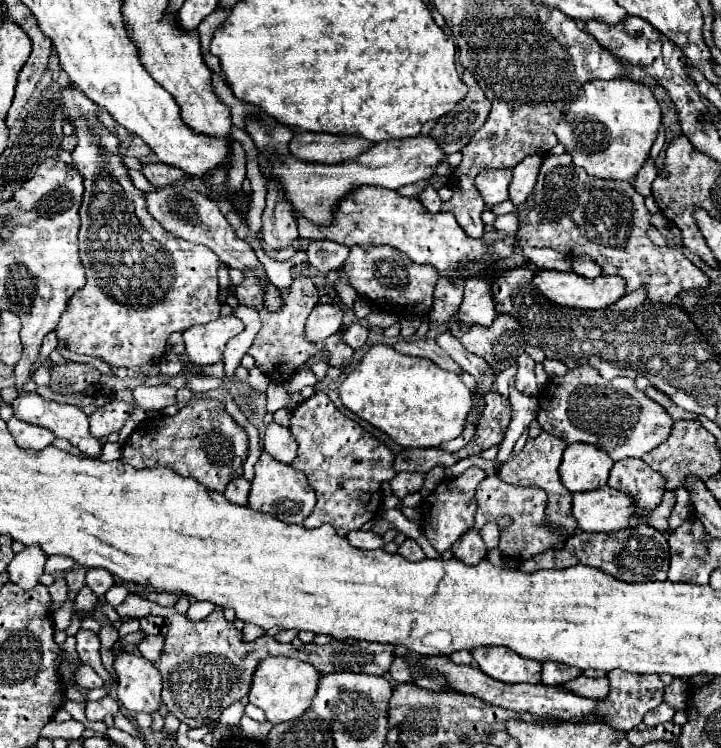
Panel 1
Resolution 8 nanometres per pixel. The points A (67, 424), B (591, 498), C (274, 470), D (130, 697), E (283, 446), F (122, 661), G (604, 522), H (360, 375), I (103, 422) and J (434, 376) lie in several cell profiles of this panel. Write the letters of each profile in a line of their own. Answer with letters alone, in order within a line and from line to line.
A
B G
C
D F
E
H J
I

